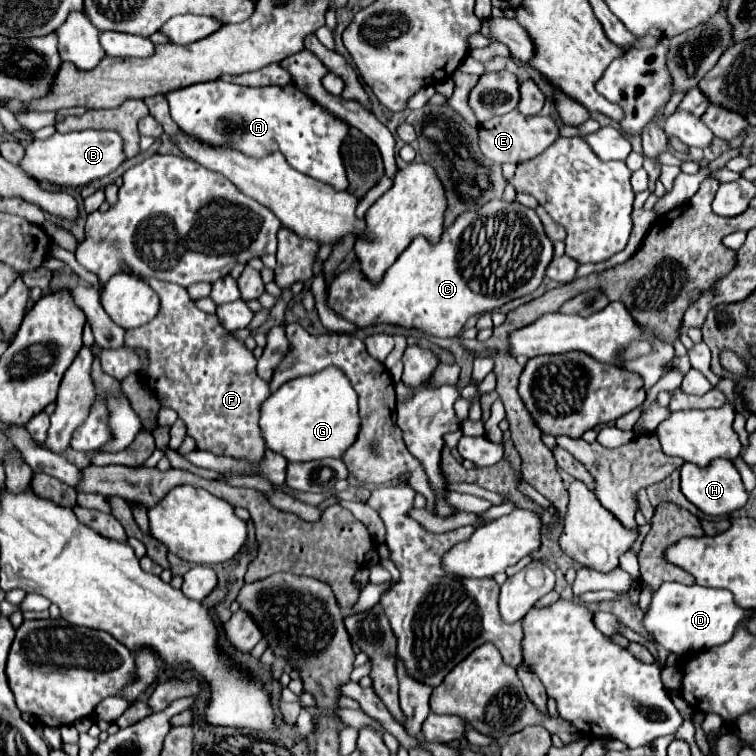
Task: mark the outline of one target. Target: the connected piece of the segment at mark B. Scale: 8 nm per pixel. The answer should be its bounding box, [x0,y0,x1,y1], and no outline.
[18,130,124,186]

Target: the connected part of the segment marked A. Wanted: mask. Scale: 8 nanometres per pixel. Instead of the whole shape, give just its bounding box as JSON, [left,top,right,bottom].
[166,80,350,190]

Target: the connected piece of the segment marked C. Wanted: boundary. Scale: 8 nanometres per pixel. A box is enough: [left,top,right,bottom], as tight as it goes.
[328,200,552,338]

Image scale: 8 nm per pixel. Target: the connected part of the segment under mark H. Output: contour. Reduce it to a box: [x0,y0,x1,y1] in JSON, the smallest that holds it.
[680,458,748,516]

